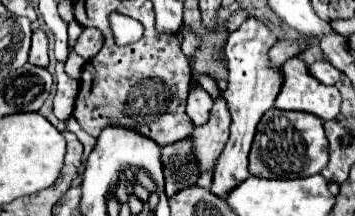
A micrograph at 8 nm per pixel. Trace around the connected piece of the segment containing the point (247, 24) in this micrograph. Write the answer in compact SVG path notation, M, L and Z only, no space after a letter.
M245 20L239 30L235 30L227 44L225 44L225 56L227 56L227 68L229 68L229 86L223 92L223 96L229 100L229 112L231 112L231 134L229 140L215 164L215 172L213 172L213 186L211 192L217 194L219 198L225 196L225 192L229 192L229 188L233 188L233 184L245 180L249 176L247 170L247 154L251 150L251 142L255 136L255 128L257 122L261 120L261 116L273 106L279 86L281 86L281 74L279 68L271 68L267 52L269 48L277 42L277 36L273 36L261 22L257 20Z

